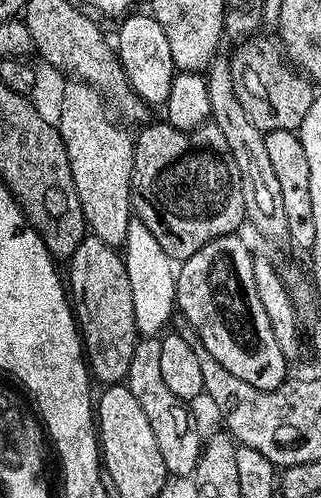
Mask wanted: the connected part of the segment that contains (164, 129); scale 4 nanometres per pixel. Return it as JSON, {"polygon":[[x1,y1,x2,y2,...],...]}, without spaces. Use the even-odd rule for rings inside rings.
{"polygon":[[207,122,192,129,191,132,176,130,171,124,147,123,139,136,134,140,134,165,130,179,130,207,133,215,152,230,156,242,164,249,171,260,187,260,196,250,221,236,232,236,239,231,238,227,246,220,246,207,242,193,242,179,236,170,232,150,220,126]]}

